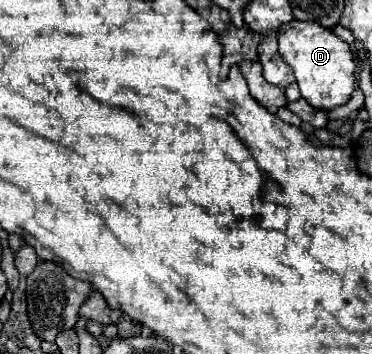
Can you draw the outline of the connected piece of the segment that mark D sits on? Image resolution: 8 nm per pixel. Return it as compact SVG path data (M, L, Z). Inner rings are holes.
M296 19L284 23L278 29L278 41L282 59L294 69L300 93L312 107L330 111L344 105L350 99L356 87L356 77L354 77L356 65L348 43L344 43L340 37L336 37L330 29L322 27L320 23L306 23Z

